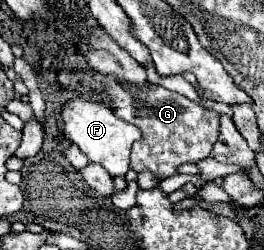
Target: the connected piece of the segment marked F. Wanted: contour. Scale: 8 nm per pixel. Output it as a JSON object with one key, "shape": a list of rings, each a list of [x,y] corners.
{"shape":[[[73,99],[65,109],[63,109],[63,131],[65,137],[79,145],[79,149],[93,161],[105,167],[113,177],[125,175],[129,171],[129,155],[131,155],[131,145],[141,137],[139,129],[119,117],[113,115],[113,111],[101,103],[93,101],[83,101],[83,99]]]}

